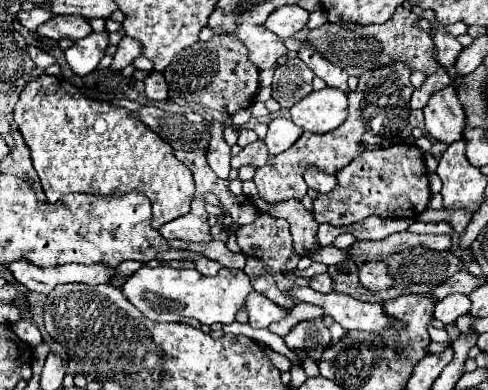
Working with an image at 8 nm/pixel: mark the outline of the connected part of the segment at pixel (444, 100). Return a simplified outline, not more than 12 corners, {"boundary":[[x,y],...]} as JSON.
{"boundary":[[447,86],[423,108],[425,130],[445,144],[463,136],[465,110]]}

